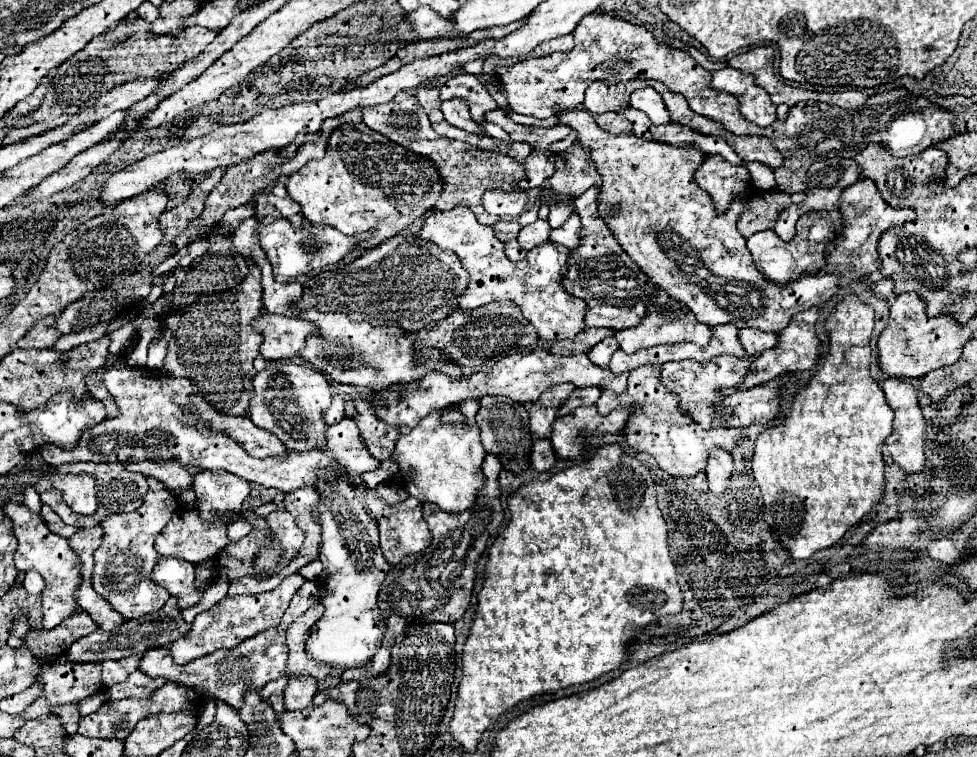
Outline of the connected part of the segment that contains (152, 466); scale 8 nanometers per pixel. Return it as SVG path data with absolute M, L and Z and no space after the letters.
M145 460L145 462L139 462L139 464L125 464L125 468L133 470L133 472L143 472L145 476L153 476L153 478L165 482L167 490L173 492L173 496L179 496L179 492L191 488L189 470L179 466L179 464L171 464L171 462L159 464L159 462Z

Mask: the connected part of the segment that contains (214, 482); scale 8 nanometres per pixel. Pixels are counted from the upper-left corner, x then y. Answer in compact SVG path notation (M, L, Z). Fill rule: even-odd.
M199 472L193 478L193 490L199 500L199 512L205 522L223 520L227 512L241 512L243 500L249 496L251 486L229 472Z

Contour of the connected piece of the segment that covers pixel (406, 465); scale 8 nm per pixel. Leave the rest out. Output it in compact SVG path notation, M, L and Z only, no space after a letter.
M463 400L453 404L453 408L465 416L463 422L443 422L447 408L437 410L423 418L415 428L401 428L395 452L391 456L391 460L399 466L399 476L407 494L419 502L433 502L445 512L461 512L469 508L475 502L477 490L485 484L485 476L481 472L485 448L475 422L479 400Z

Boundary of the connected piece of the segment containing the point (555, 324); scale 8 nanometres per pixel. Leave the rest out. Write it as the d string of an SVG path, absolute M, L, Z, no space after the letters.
M467 206L433 212L425 220L419 236L433 240L443 250L453 250L461 260L463 268L469 272L469 286L465 294L457 298L455 310L451 312L475 310L483 304L501 302L503 298L507 298L521 308L523 316L537 328L537 334L543 340L555 342L571 338L585 328L583 312L587 312L587 304L563 292L563 272L567 272L569 256L569 250L565 246L545 242L541 246L535 246L525 260L511 262L503 252L503 242L495 238L493 228L479 224L475 214Z

